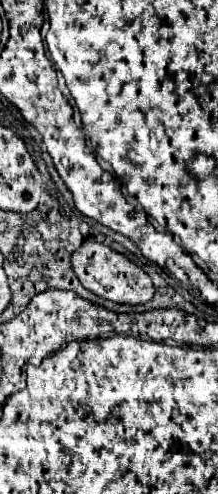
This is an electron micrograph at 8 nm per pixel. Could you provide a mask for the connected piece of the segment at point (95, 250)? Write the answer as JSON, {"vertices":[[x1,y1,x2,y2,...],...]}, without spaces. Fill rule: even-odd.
{"vertices":[[86,241,78,251,72,255,72,267,78,277,78,281,84,285,84,289,92,291,98,297,104,297,114,303,128,303,128,305,140,305,154,297,154,283,148,273,144,273,142,267,132,263,122,253,116,253,108,245]]}

